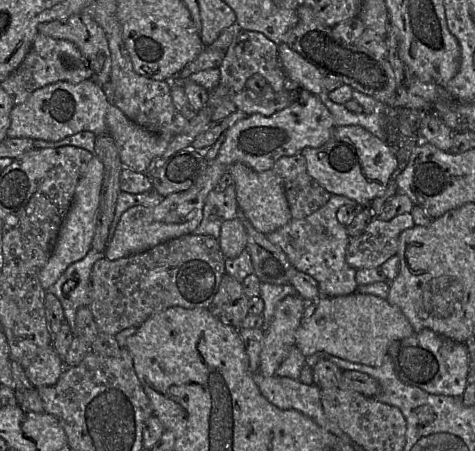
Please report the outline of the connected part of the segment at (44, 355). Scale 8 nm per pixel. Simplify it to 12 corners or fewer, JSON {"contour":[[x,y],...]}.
{"contour":[[50,345],[24,371],[38,388],[55,385],[63,361]]}

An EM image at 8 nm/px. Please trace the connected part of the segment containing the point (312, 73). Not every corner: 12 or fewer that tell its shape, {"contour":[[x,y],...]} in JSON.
{"contour":[[286,43],[278,55],[288,80],[325,96],[324,75]]}

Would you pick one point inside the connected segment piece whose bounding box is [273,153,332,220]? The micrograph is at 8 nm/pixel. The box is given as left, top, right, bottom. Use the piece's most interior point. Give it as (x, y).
(305, 195)

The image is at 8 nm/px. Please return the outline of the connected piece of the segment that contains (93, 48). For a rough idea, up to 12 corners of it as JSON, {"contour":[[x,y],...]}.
{"contour":[[78,13],[38,25],[40,33],[74,43],[93,80],[111,78],[102,27]]}

